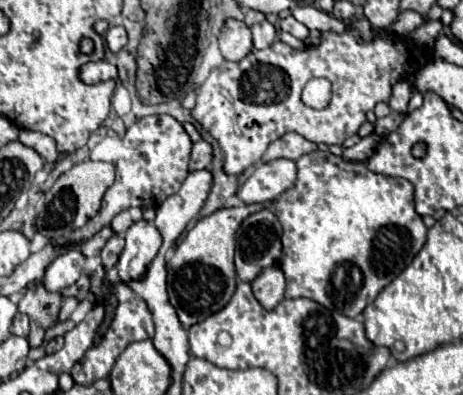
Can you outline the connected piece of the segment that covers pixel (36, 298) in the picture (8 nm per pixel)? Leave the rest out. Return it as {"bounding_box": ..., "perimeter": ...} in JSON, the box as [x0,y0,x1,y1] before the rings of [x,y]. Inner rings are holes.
{"bounding_box":[18,283,62,347],"perimeter":[[[42,283],[30,285],[18,303],[18,311],[30,317],[30,347],[42,347],[46,329],[58,323],[62,293],[50,293]]]}

